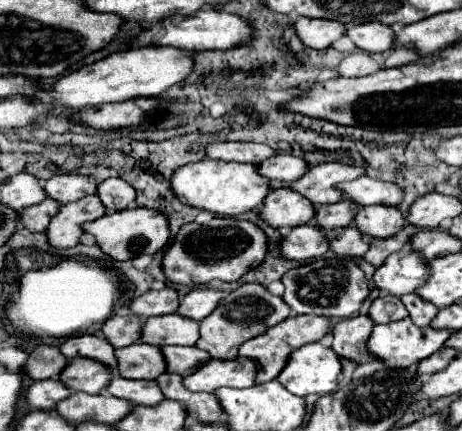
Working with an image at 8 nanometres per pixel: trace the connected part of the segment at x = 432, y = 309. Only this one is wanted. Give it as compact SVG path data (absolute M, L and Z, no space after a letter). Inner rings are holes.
M408 293L408 295L400 297L400 299L402 299L402 303L406 305L406 309L410 311L412 321L414 321L416 325L420 325L420 327L430 325L430 321L432 321L432 319L436 317L436 313L438 313L438 307L432 305L432 303L428 303L428 301L424 301L418 293Z

